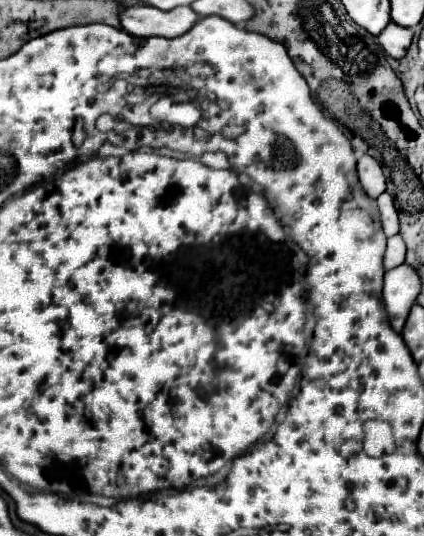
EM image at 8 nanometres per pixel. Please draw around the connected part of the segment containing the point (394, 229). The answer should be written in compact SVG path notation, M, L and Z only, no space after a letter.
M383 192L377 198L377 202L379 202L379 212L381 212L385 236L395 236L399 232L399 218L397 218L397 210L395 210L393 198L387 192Z

